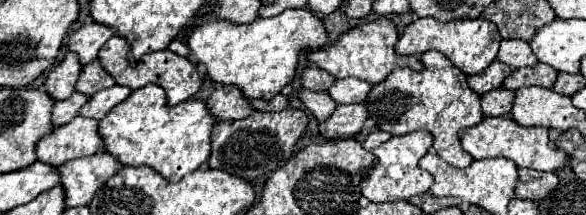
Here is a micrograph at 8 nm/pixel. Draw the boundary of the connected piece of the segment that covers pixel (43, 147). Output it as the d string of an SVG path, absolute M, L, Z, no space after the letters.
M76 116L72 122L56 128L56 134L42 138L36 146L36 156L44 164L60 166L80 156L92 156L104 146L98 136L98 120Z

